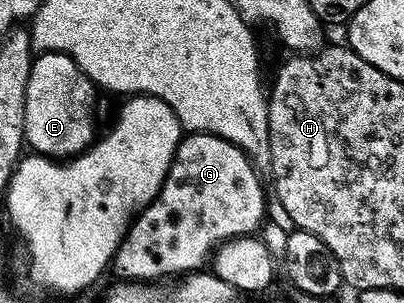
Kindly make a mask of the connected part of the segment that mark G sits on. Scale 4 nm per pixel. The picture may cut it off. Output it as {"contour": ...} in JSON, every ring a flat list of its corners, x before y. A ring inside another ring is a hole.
{"contour":[[190,132,182,135,181,144,175,150,171,166,165,175,163,186,159,194,146,208,138,211,134,221,129,225,129,230,121,240,121,245,117,248,117,255,113,257,112,267,117,268,118,277,125,280,140,280,142,282,152,281,154,278,177,278,182,274,196,272,206,267,207,261,212,257,218,244,224,244,226,240,233,240,237,236,254,235,262,227,263,221,267,216,267,199,265,200,265,188,261,185,258,169,254,168,249,160,249,153,239,144,227,142,227,138,219,138,215,134,206,132]]}

